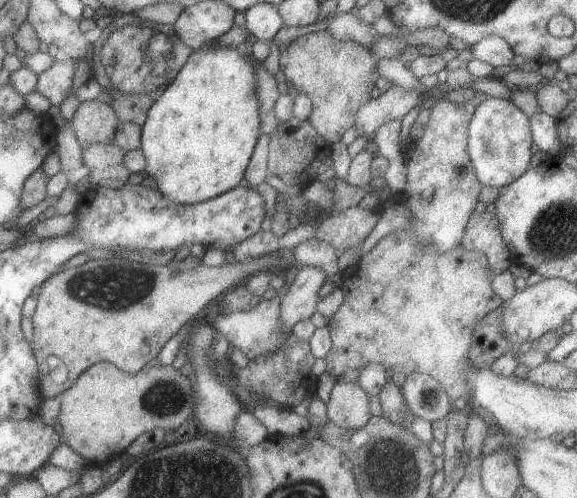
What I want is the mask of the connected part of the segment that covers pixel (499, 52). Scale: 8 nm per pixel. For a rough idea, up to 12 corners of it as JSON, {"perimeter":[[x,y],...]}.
{"perimeter":[[497,35],[470,48],[473,59],[493,68],[510,65],[514,55]]}

